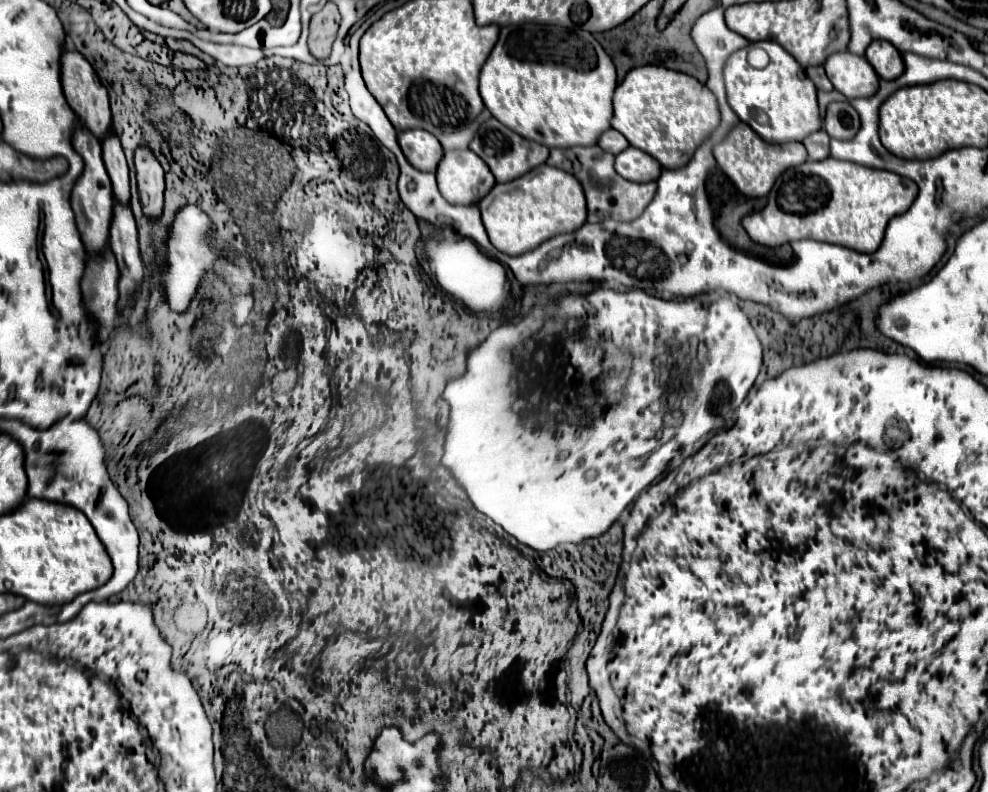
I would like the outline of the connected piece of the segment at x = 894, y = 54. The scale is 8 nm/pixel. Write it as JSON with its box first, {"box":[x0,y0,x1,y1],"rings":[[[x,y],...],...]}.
{"box":[866,40,904,80],"rings":[[[876,40],[866,48],[866,58],[874,66],[876,74],[884,80],[894,80],[904,72],[902,54],[886,40]]]}

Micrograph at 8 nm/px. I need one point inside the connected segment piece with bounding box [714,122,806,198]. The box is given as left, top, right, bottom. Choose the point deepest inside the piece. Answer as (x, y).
(752, 164)

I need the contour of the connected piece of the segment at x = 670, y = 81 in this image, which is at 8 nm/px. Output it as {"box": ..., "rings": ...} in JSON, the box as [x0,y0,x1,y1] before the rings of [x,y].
{"box":[612,66,720,168],"rings":[[[640,66],[626,74],[624,82],[614,92],[614,118],[612,128],[618,130],[624,138],[628,138],[630,146],[644,150],[652,158],[660,162],[662,168],[682,168],[694,156],[694,150],[706,140],[706,136],[718,126],[720,112],[714,94],[700,84],[696,78],[668,70],[664,66]]]}

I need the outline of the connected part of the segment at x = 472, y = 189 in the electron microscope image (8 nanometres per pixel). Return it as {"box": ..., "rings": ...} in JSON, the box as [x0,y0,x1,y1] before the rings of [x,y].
{"box":[438,150,494,204],"rings":[[[448,150],[438,164],[440,194],[452,204],[478,202],[494,184],[492,172],[472,150]]]}

